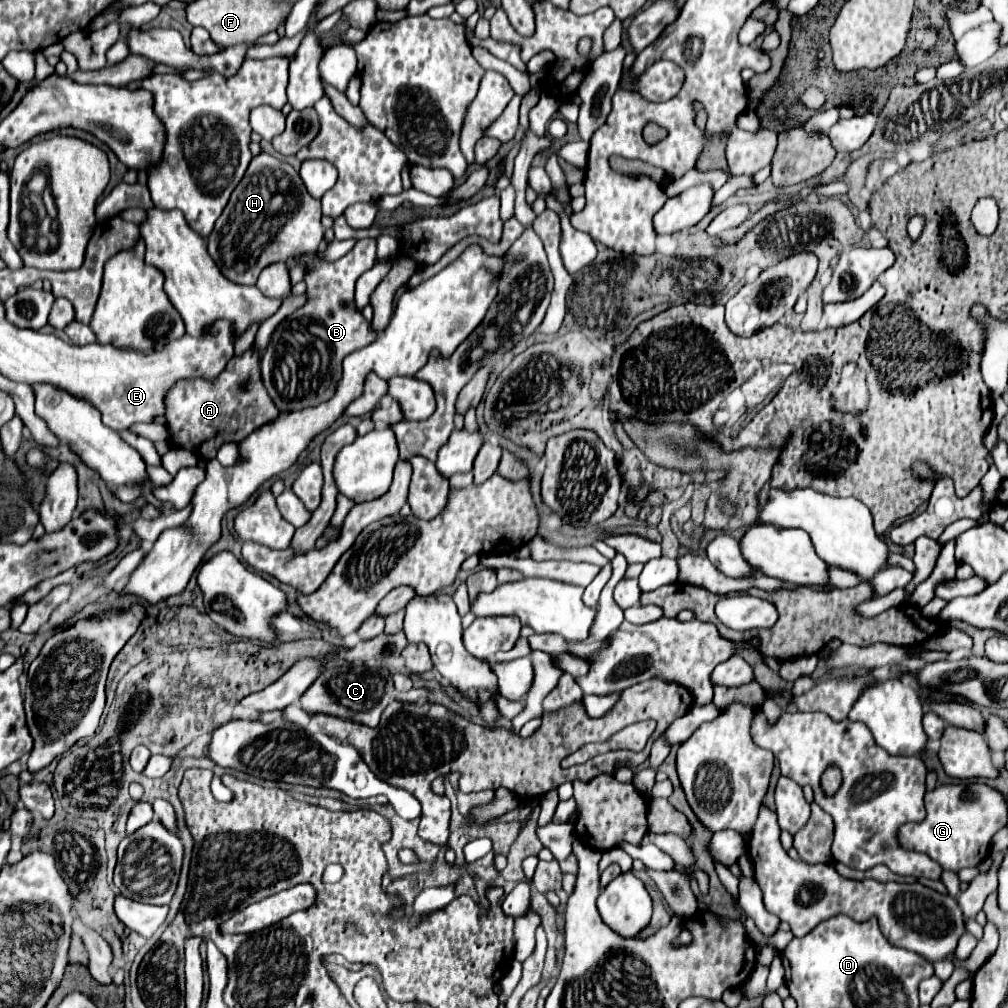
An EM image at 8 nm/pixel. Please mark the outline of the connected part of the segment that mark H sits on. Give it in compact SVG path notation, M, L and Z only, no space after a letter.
M267 153L253 157L247 175L231 193L221 217L207 237L207 251L221 273L241 285L255 285L267 263L317 251L323 239L321 201L311 197L299 173Z

